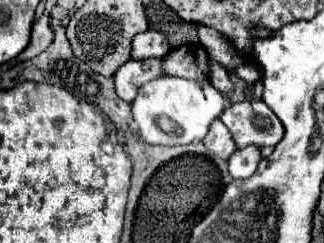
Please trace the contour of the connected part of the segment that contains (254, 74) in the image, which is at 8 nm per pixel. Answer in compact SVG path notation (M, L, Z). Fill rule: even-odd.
M243 64L243 66L237 68L233 74L239 76L241 80L245 80L247 84L253 84L253 82L257 82L257 80L261 78L261 68L257 68L257 66L253 66L253 64Z

